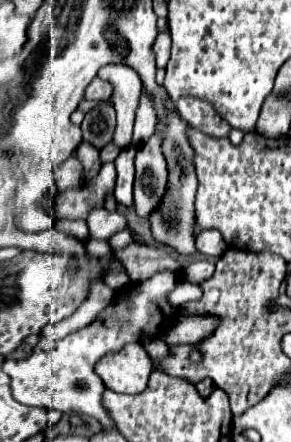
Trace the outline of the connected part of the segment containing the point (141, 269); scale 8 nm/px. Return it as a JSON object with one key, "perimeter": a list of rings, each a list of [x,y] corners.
{"perimeter":[[[129,243],[123,249],[113,251],[113,257],[125,267],[125,273],[129,275],[131,283],[147,281],[155,275],[155,271],[163,269],[179,269],[177,259],[163,249],[141,245],[141,243]]]}

